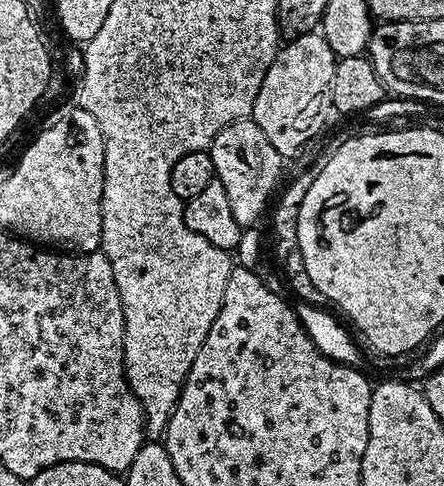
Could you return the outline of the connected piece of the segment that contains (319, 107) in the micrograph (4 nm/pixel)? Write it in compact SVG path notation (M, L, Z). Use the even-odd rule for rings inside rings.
M319 33L296 35L284 42L275 54L273 65L269 65L269 73L265 73L265 81L261 81L261 89L257 89L257 101L253 101L250 118L261 125L261 133L269 137L269 145L273 145L279 155L290 157L297 154L299 147L305 146L326 125L326 111L331 107L331 86L336 62L337 56L333 49L329 49L329 41L325 41Z

